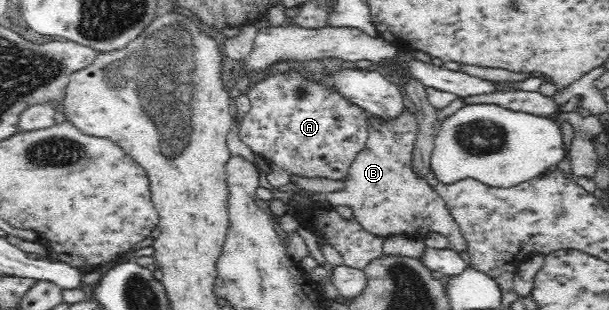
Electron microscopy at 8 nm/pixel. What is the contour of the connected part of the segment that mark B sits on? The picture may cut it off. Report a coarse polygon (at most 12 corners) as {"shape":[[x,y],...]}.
{"shape":[[367,112],[342,180],[379,238],[465,241],[413,164],[415,115]]}

